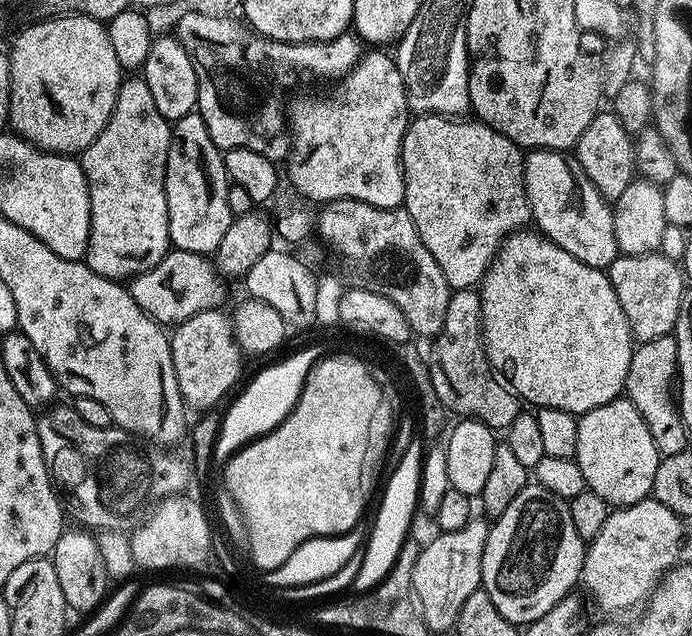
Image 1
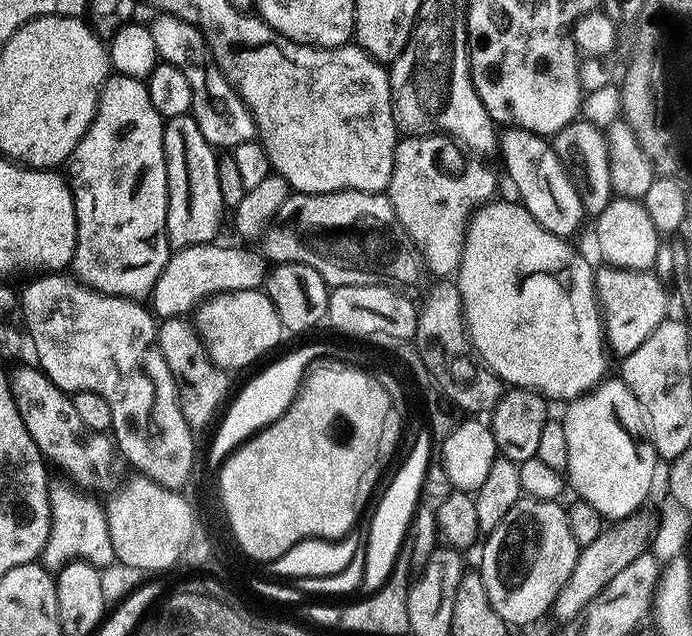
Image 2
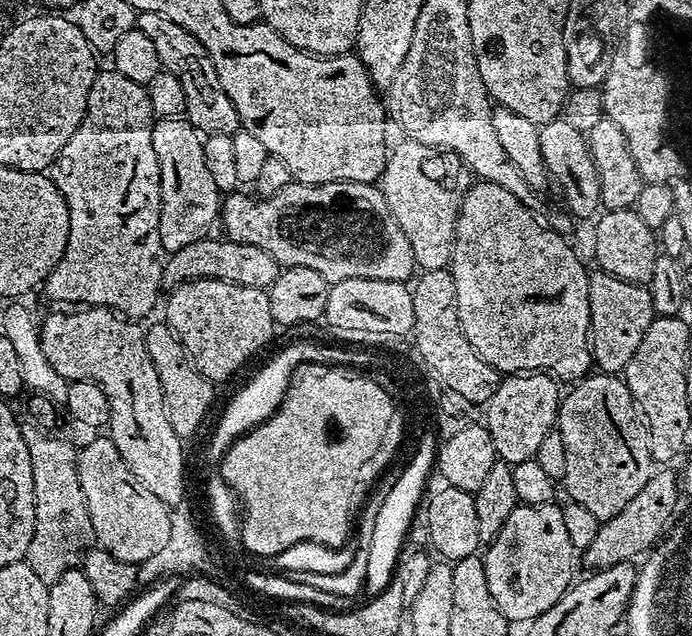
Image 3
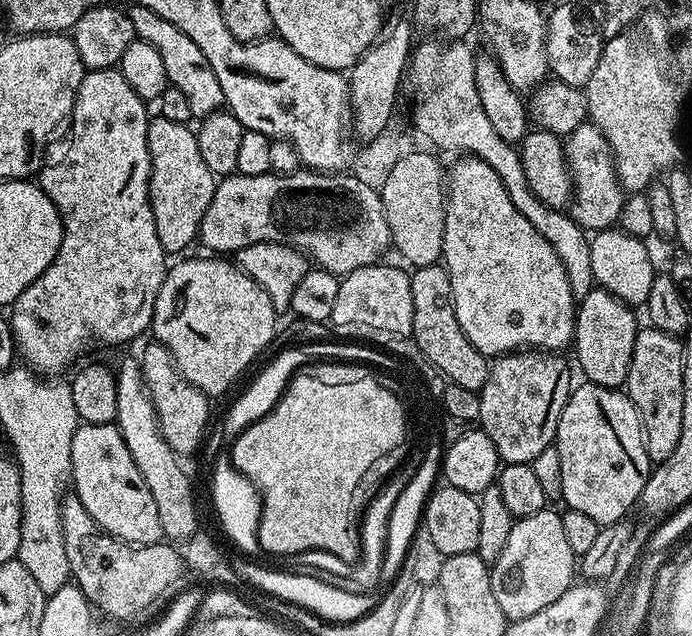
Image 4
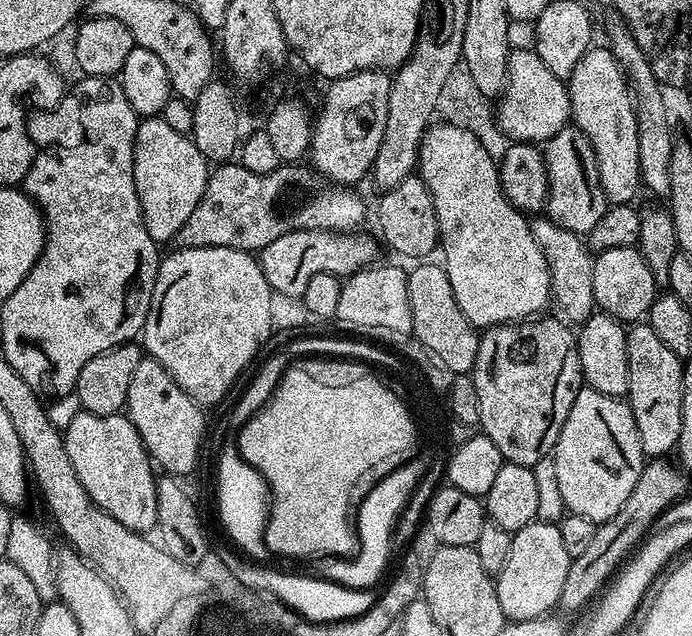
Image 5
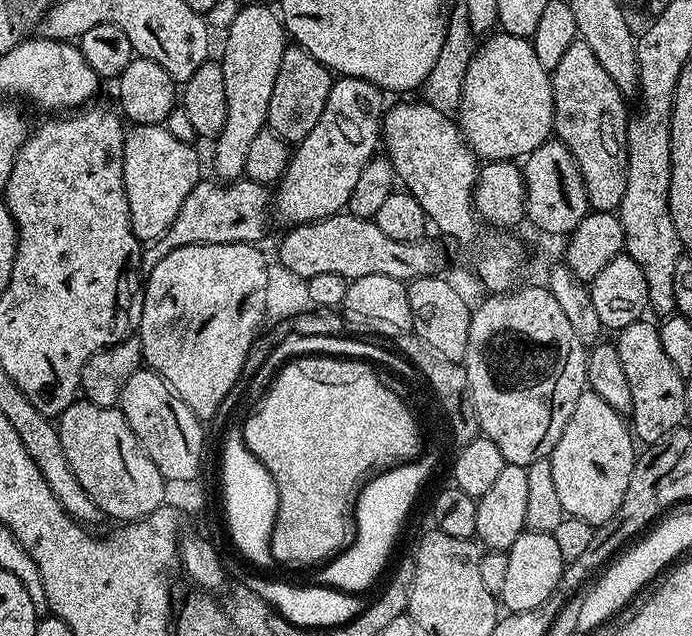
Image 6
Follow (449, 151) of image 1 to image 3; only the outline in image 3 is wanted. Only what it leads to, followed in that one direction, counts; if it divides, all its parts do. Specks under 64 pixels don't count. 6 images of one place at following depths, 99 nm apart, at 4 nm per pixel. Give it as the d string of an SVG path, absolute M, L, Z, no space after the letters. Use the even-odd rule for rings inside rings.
M404 138L401 141L397 148L395 145L389 151L378 181L380 193L394 222L398 222L402 234L406 234L410 250L414 250L417 269L429 272L448 268L452 262L458 214L474 177L458 154L426 146L417 140Z

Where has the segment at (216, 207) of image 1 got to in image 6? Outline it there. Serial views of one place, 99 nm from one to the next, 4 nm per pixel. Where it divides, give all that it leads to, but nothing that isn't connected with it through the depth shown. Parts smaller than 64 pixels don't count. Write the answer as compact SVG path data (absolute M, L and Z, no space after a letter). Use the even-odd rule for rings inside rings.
M132 124L124 134L122 178L130 210L130 226L137 240L155 242L178 218L186 194L202 179L200 156L195 147L178 142L164 124Z

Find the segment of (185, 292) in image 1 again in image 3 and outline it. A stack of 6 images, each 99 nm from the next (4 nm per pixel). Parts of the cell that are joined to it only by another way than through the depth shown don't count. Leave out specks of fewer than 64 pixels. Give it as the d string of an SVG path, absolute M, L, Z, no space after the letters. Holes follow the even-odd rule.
M227 238L212 239L190 242L190 246L182 246L182 250L167 257L164 265L164 284L169 289L177 288L185 280L225 280L238 286L254 286L265 290L272 287L278 275L278 265L273 256L266 254L266 250Z

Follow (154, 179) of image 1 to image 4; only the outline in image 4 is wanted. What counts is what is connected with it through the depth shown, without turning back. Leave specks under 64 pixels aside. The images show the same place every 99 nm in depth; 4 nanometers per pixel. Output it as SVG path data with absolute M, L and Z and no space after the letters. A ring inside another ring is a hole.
M119 67L115 68L94 68L88 71L85 71L82 82L78 86L78 94L76 95L76 101L72 107L72 115L70 117L70 125L72 124L72 129L69 130L68 136L68 153L65 154L61 160L52 160L49 159L47 163L41 167L38 173L38 183L41 190L47 194L50 198L50 202L56 204L56 209L58 214L62 218L62 226L64 227L64 233L62 234L62 246L58 246L58 254L54 258L54 262L50 266L46 266L46 270L38 277L37 280L30 286L26 286L26 290L22 290L22 294L16 300L16 303L11 305L10 308L10 323L12 326L12 337L16 339L16 350L17 353L22 357L24 356L23 363L27 367L35 370L37 373L43 374L45 377L52 378L60 372L72 359L75 358L79 352L84 352L92 343L97 340L100 344L124 344L127 340L132 340L135 336L140 336L143 332L147 333L152 326L152 315L154 314L154 302L158 298L158 290L162 286L164 281L164 273L166 271L166 263L164 264L164 259L166 259L166 253L162 242L158 242L158 230L154 226L154 210L150 206L150 194L148 193L148 183L150 182L150 150L148 149L148 122L150 119L150 111L148 112L149 105L142 99L138 94L134 94L134 89L130 87L130 82L126 82L126 78L122 78Z

